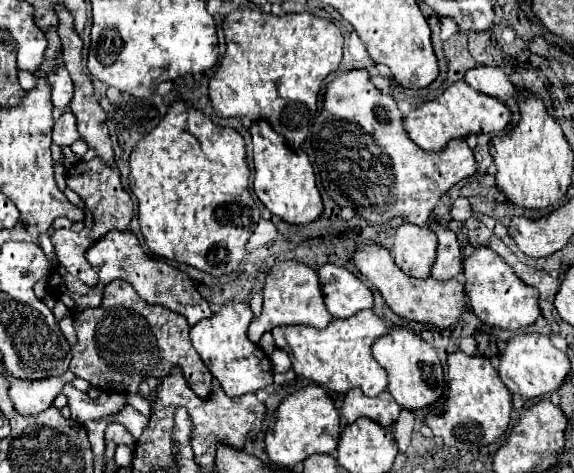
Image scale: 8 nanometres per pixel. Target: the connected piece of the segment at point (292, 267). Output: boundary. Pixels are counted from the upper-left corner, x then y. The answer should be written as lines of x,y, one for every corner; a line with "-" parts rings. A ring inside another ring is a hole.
284,260
278,266
274,264
274,268
266,276
262,296
264,296
262,314
258,318
254,318
248,328
248,338
252,342
258,342
266,330
272,330
278,324
312,324
314,328
324,328
332,320
332,316
326,310
324,300
322,300
316,270
302,262

